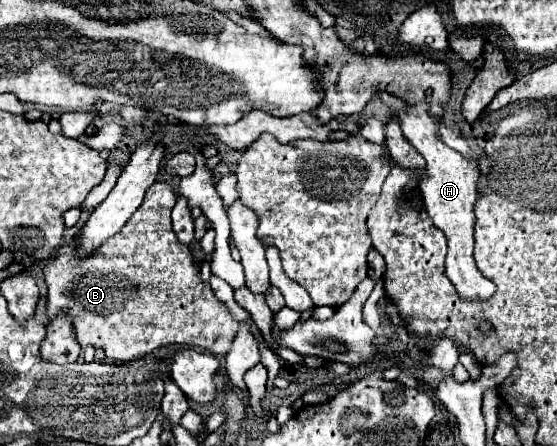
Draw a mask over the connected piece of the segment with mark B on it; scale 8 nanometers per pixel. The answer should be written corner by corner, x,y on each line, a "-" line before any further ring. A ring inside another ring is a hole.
155,182
147,188
143,204
131,220
111,236
91,258
75,258
75,238
65,242
53,256
51,264
43,268
47,284
47,322
53,322
61,312
69,314
75,326
75,340
81,348
93,346
105,350
113,362
129,362
167,346
197,346
205,352
225,356
237,336
239,322
231,316
227,306
217,300
211,286
201,280
199,264
191,246
181,244
171,228
171,210
177,202
173,188
165,182

